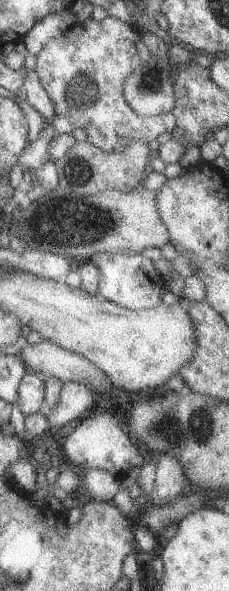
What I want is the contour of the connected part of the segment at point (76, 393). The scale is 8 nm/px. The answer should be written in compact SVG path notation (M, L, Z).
M75 381L65 382L59 400L51 407L51 411L45 417L49 431L60 436L61 428L91 411L95 407L96 401L97 398L93 397L93 391L87 385L81 385Z

